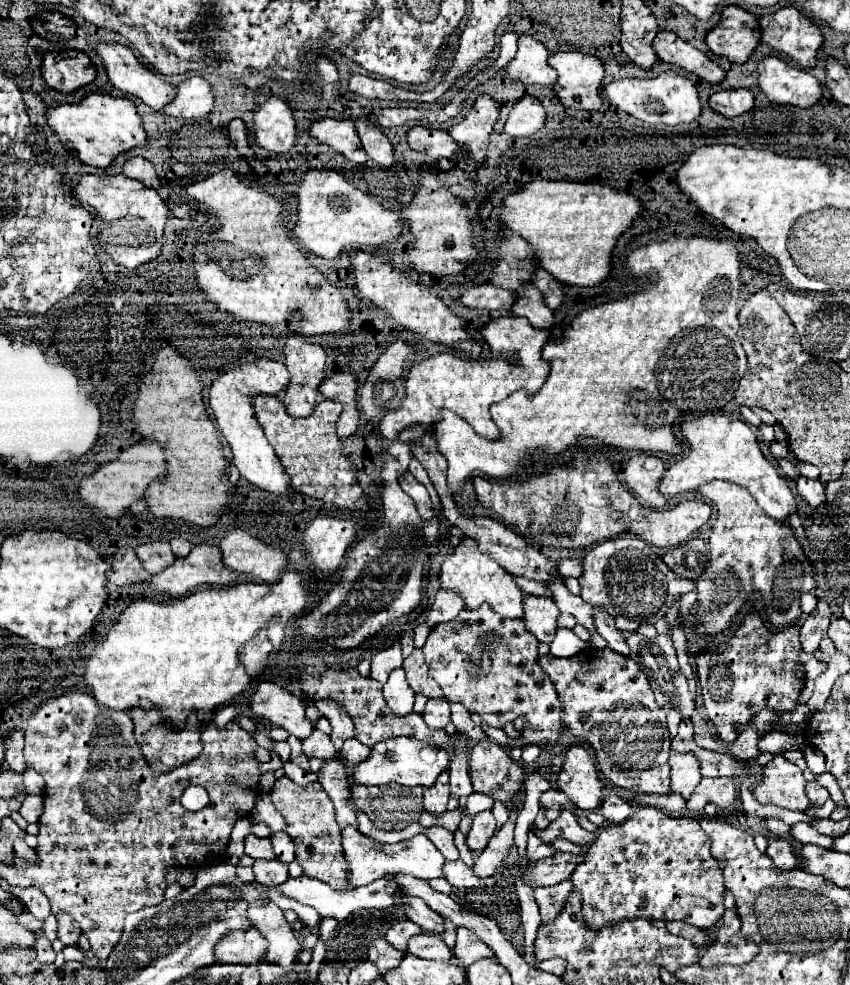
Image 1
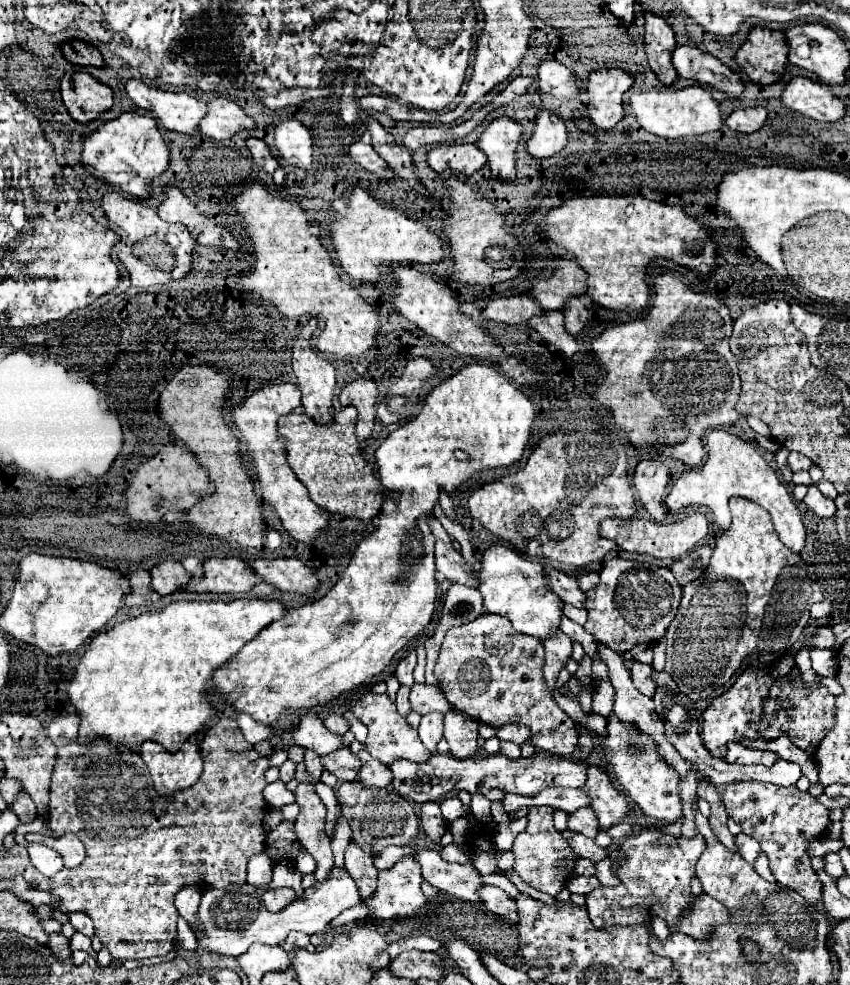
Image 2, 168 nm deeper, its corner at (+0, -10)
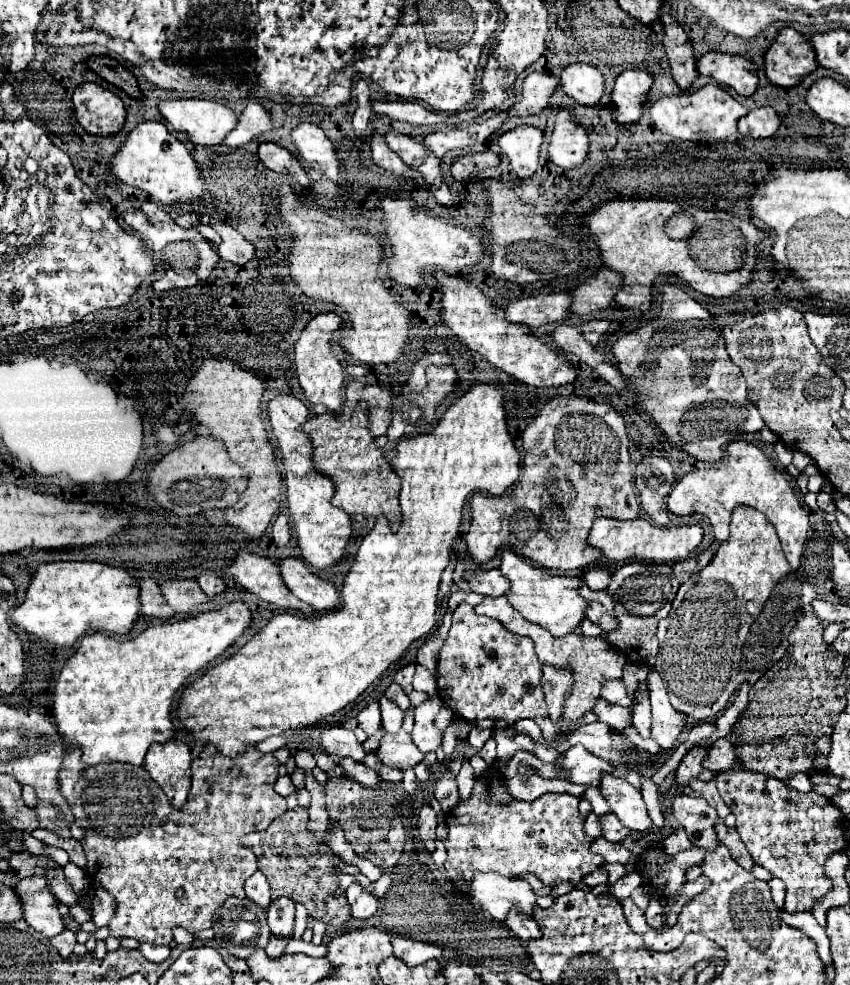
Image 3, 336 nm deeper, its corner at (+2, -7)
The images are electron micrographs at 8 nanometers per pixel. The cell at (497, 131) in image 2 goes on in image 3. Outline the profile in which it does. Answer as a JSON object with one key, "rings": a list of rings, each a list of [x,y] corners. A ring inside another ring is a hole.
{"rings":[[[516,126],[498,136],[498,146],[508,158],[518,178],[528,178],[538,168],[538,152],[542,144],[542,130],[536,126]]]}

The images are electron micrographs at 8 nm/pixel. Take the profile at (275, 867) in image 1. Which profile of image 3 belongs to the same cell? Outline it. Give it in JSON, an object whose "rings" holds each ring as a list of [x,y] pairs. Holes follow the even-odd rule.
{"rings":[[[276,898],[266,910],[266,918],[274,936],[292,936],[294,902],[290,898]]]}

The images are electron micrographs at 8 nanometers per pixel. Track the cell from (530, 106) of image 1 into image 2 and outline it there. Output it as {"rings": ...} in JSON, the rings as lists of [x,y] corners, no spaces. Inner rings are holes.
{"rings":[[[542,111],[536,117],[536,131],[532,139],[526,143],[526,147],[530,155],[538,159],[548,159],[554,157],[558,151],[562,151],[566,143],[568,143],[568,129],[564,121],[552,111]]]}

